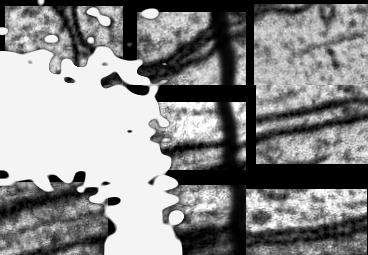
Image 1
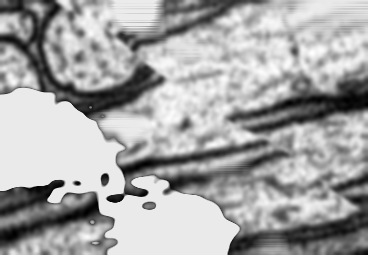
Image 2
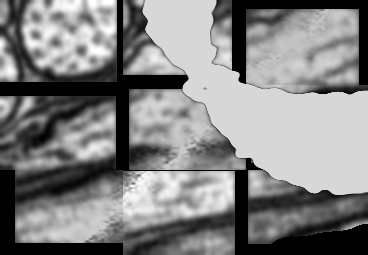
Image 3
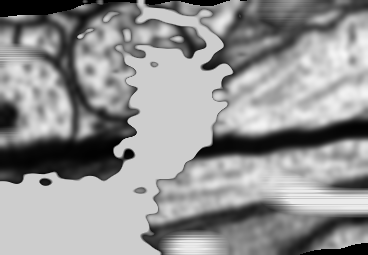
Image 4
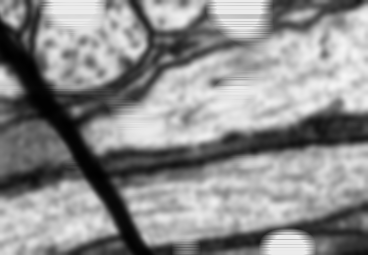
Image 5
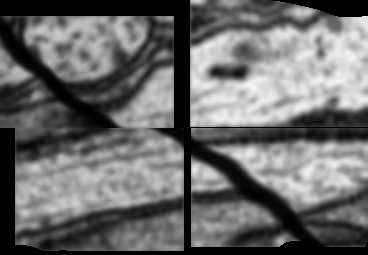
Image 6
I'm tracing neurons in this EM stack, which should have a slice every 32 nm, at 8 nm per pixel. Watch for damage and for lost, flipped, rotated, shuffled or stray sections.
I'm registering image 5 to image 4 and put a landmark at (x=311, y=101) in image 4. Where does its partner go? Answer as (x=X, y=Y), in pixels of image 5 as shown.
(x=277, y=89)

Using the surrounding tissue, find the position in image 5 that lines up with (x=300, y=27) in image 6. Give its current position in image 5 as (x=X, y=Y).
(x=301, y=30)

